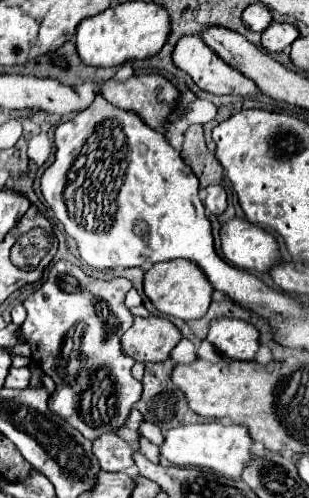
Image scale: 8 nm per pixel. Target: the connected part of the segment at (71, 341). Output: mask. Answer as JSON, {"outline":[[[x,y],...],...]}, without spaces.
{"outline":[[[57,261],[45,283],[23,301],[27,319],[21,325],[21,333],[33,351],[33,361],[39,363],[43,373],[55,381],[55,393],[49,399],[49,409],[67,419],[85,439],[95,441],[103,433],[113,433],[125,425],[129,411],[141,397],[141,383],[133,379],[131,367],[135,361],[129,361],[121,353],[121,335],[133,323],[131,311],[123,305],[125,293],[131,289],[129,279],[93,279],[85,275],[71,261]]]}

